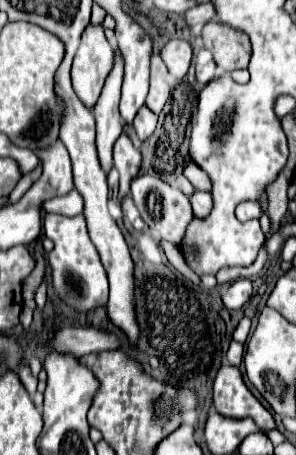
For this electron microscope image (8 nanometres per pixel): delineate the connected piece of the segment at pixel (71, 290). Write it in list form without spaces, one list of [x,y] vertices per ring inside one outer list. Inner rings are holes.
[[[44,214],[42,230],[54,242],[54,248],[48,254],[48,264],[50,264],[50,284],[58,294],[58,298],[74,312],[84,314],[104,306],[108,302],[108,278],[104,266],[100,264],[100,256],[96,256],[96,248],[88,236],[84,214],[72,218],[62,214]]]

